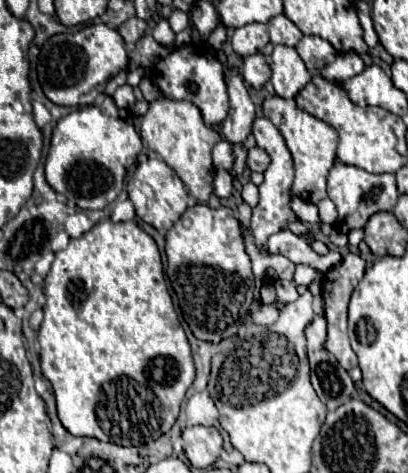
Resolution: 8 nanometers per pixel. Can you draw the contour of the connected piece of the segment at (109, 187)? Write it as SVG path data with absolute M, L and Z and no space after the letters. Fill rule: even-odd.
M113 98L91 104L63 116L53 128L53 138L45 162L49 186L83 210L101 210L123 190L127 168L135 164L141 138L133 126L129 110L115 106Z

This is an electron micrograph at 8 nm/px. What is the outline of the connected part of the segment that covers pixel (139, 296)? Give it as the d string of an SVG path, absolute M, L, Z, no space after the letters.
M135 220L97 222L89 232L85 232L81 238L71 240L65 250L59 250L55 254L51 270L45 276L45 290L43 292L45 292L45 306L43 306L45 316L43 316L43 322L39 328L39 344L41 344L41 352L43 352L41 372L53 386L61 424L73 436L89 436L89 438L97 438L101 442L113 442L119 446L149 444L149 442L157 440L159 436L163 436L165 432L169 432L179 416L179 406L185 398L185 392L195 378L195 366L191 360L191 348L189 348L187 336L185 336L185 332L177 320L177 314L173 310L173 302L171 302L171 296L169 296L169 290L165 284L165 276L163 276L161 256L159 256L159 250L157 250L157 244L153 242L153 238L145 230L141 230Z

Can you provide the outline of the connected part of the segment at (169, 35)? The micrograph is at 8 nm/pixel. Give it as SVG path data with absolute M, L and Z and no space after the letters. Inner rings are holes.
M167 20L157 22L157 26L153 28L153 38L155 38L159 44L163 44L163 46L175 44L175 34L173 34L173 30L171 30L171 26L169 26Z

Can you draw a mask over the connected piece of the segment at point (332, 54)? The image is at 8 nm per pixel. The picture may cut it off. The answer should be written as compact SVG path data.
M303 36L295 48L307 70L319 70L337 58L335 48L319 36Z

